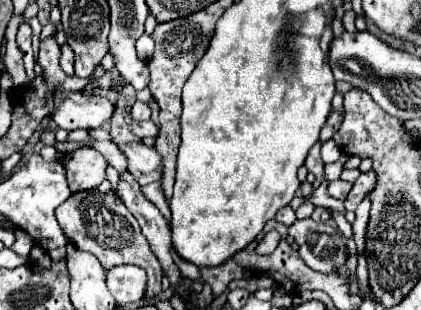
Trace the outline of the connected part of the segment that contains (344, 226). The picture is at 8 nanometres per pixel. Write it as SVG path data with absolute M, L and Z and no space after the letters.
M331 210L330 212L332 213L333 219L335 220L340 233L348 239L352 238L353 237L353 230L351 228L352 224L346 220L343 214Z

